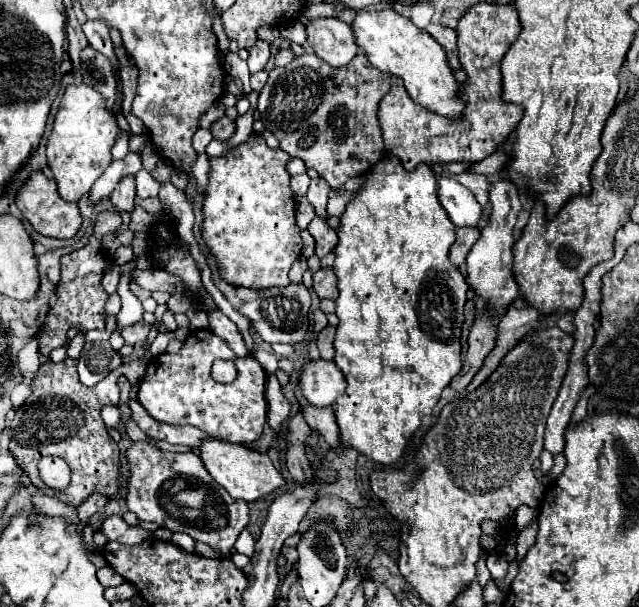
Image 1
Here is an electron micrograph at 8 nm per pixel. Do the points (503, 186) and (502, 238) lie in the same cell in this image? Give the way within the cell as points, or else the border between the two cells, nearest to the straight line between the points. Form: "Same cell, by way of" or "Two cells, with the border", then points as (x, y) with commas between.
Same cell, by way of (497, 212)

